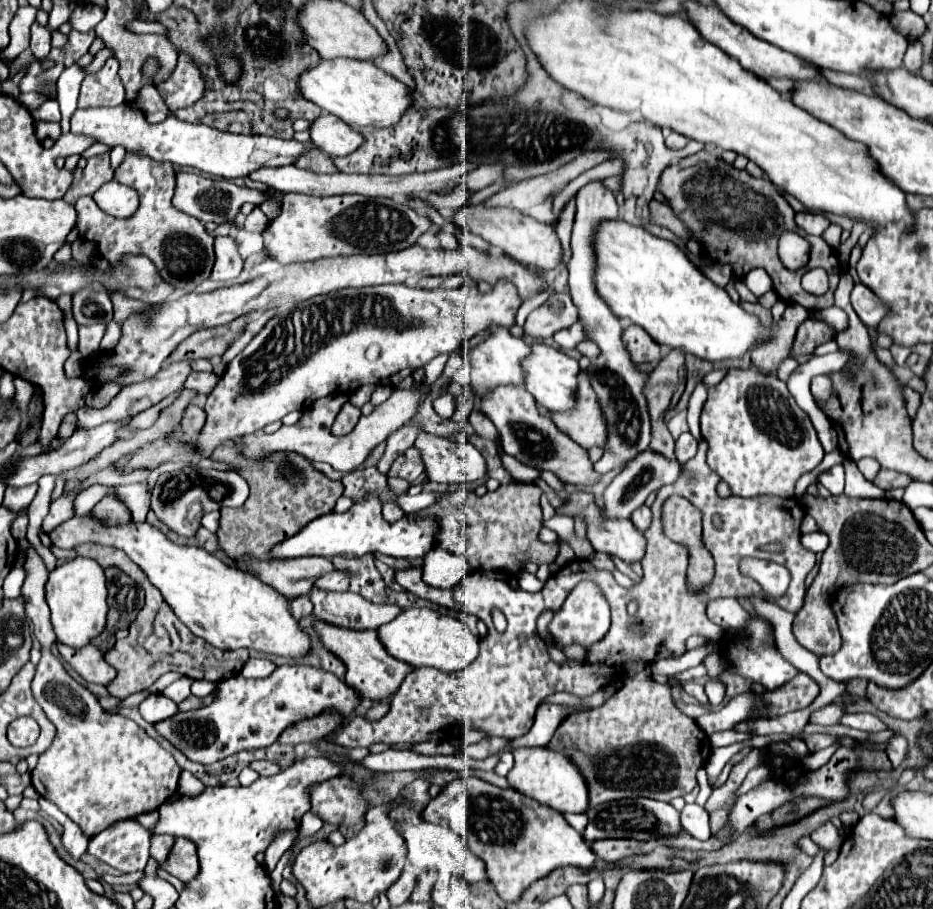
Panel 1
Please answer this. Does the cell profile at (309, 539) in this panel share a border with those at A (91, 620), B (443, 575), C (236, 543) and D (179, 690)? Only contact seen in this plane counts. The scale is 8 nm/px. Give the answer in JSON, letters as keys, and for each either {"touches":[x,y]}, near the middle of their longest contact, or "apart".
{"A":"apart","B":{"touches":[429,550]},"C":{"touches":[296,532]},"D":"apart"}

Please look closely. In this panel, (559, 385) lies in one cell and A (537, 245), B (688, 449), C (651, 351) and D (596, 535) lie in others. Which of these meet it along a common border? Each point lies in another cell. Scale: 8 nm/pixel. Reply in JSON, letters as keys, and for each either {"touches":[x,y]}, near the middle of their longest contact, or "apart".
{"A":"apart","B":"apart","C":"apart","D":"apart"}

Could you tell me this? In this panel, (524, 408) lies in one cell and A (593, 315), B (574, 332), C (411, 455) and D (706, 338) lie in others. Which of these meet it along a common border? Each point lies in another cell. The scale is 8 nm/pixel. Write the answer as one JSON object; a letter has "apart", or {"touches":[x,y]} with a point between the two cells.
{"A":{"touches":[595,469]},"B":"apart","C":"apart","D":"apart"}

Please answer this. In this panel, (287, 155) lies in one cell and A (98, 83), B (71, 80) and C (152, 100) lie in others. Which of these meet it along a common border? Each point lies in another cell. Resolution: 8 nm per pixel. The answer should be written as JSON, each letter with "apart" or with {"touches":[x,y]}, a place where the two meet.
{"A":{"touches":[100,106]},"B":{"touches":[69,119]},"C":{"touches":[145,117]}}

